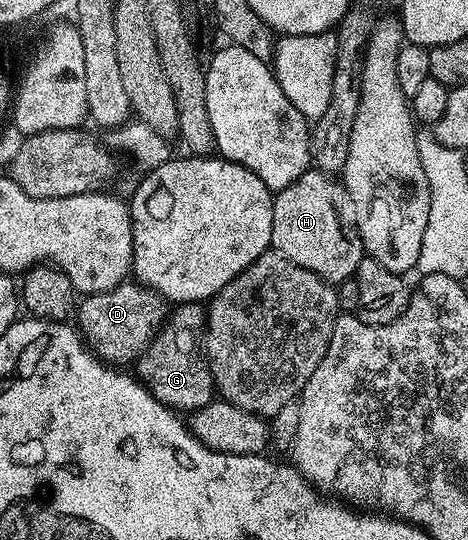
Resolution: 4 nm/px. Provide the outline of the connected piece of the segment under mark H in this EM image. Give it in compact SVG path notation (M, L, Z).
M309 169L288 187L277 190L272 211L271 248L292 262L293 265L304 267L333 285L353 278L364 256L362 240L359 238L357 228L352 225L348 225L346 228L342 225L338 211L338 200L341 202L344 196L345 189L333 176L315 169Z

